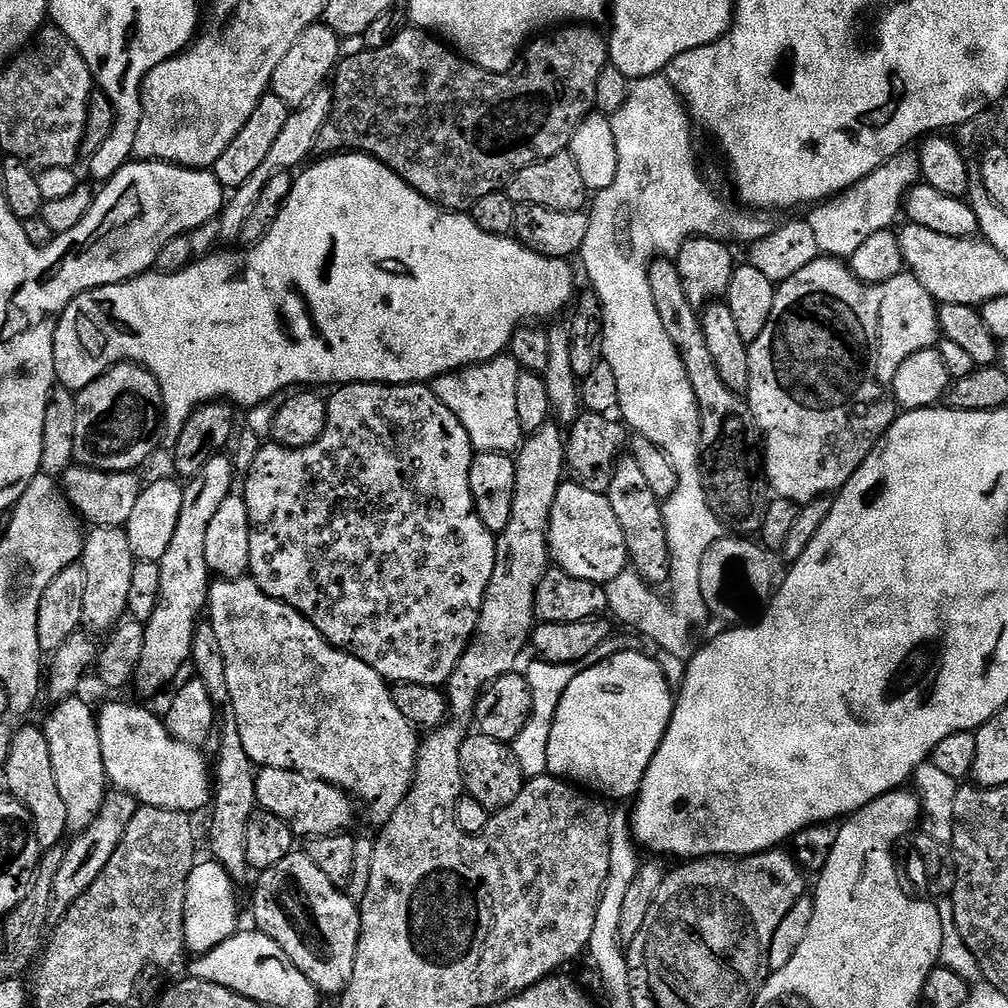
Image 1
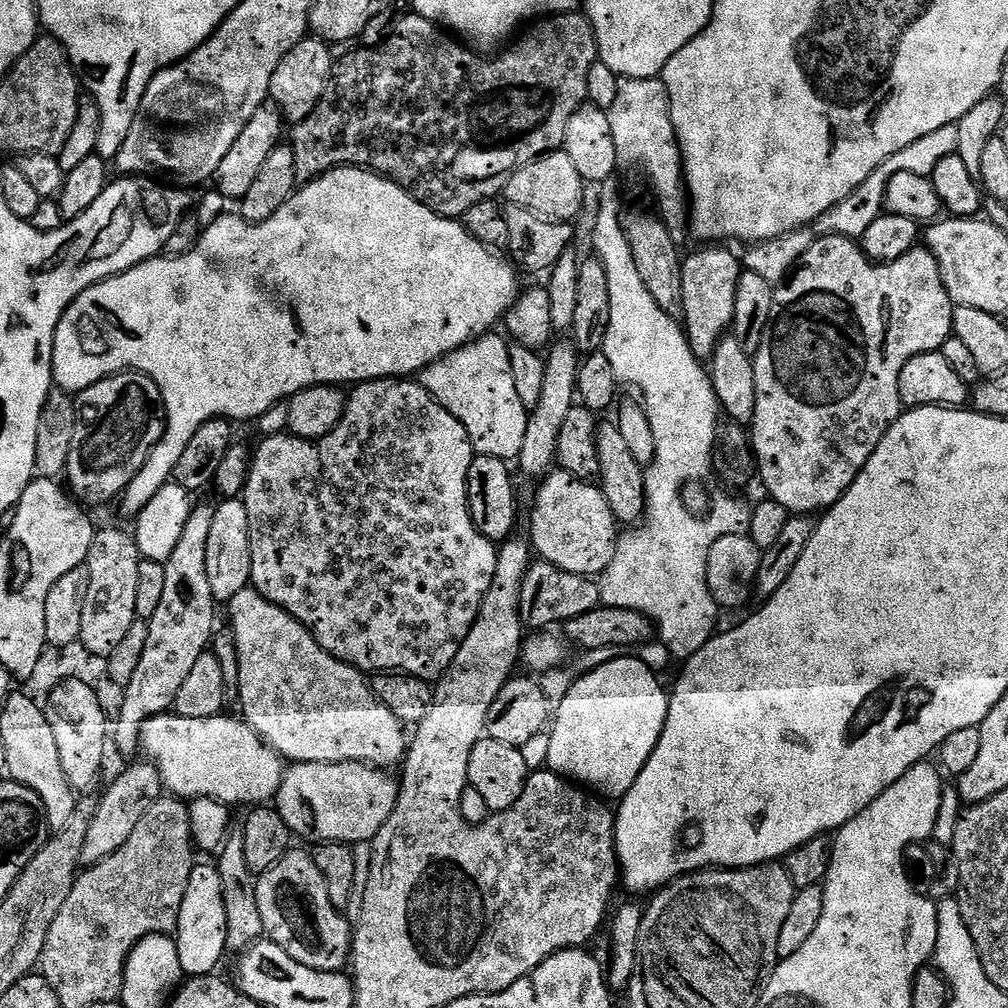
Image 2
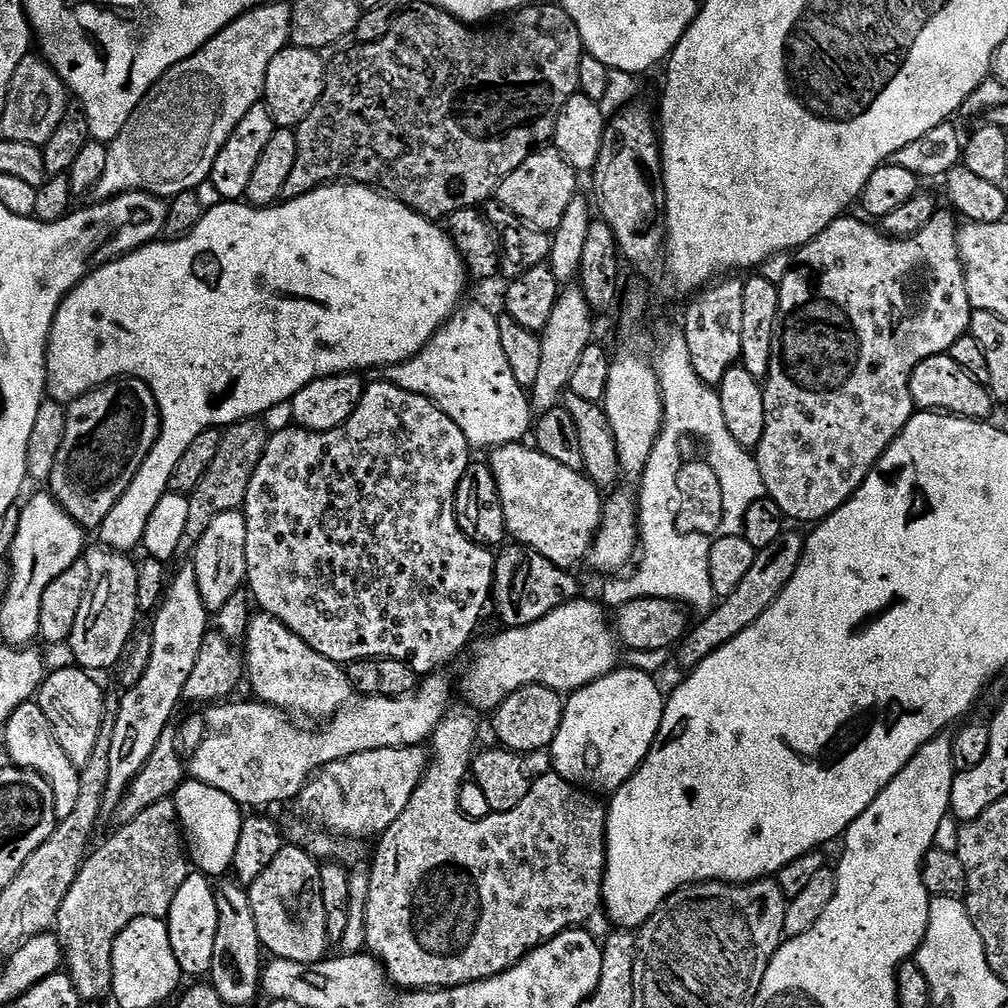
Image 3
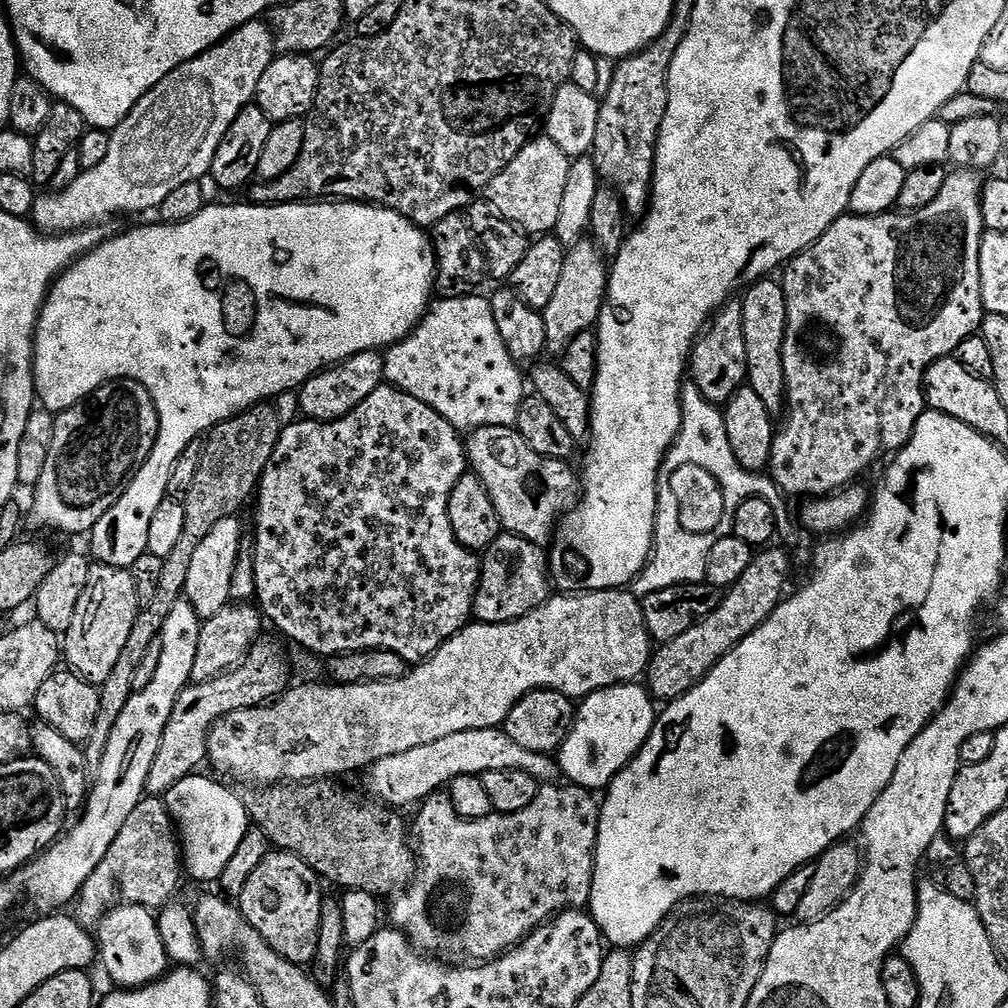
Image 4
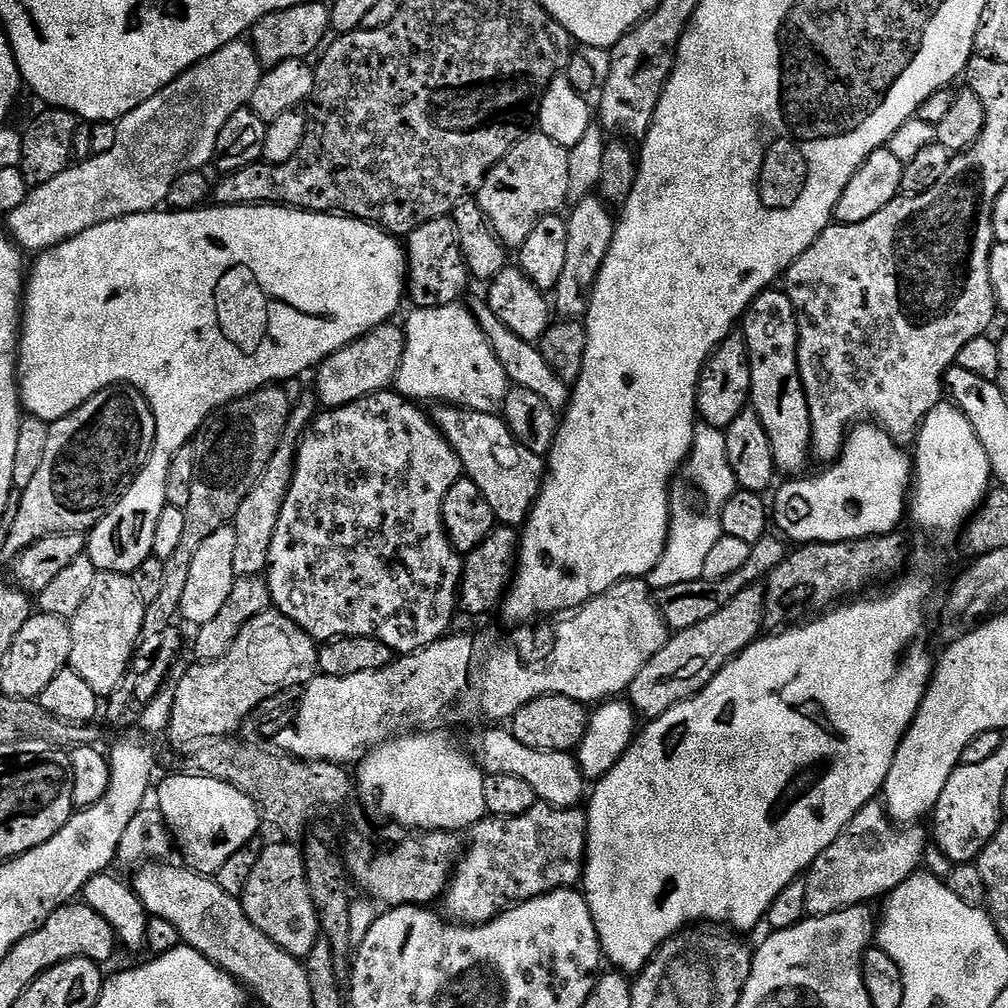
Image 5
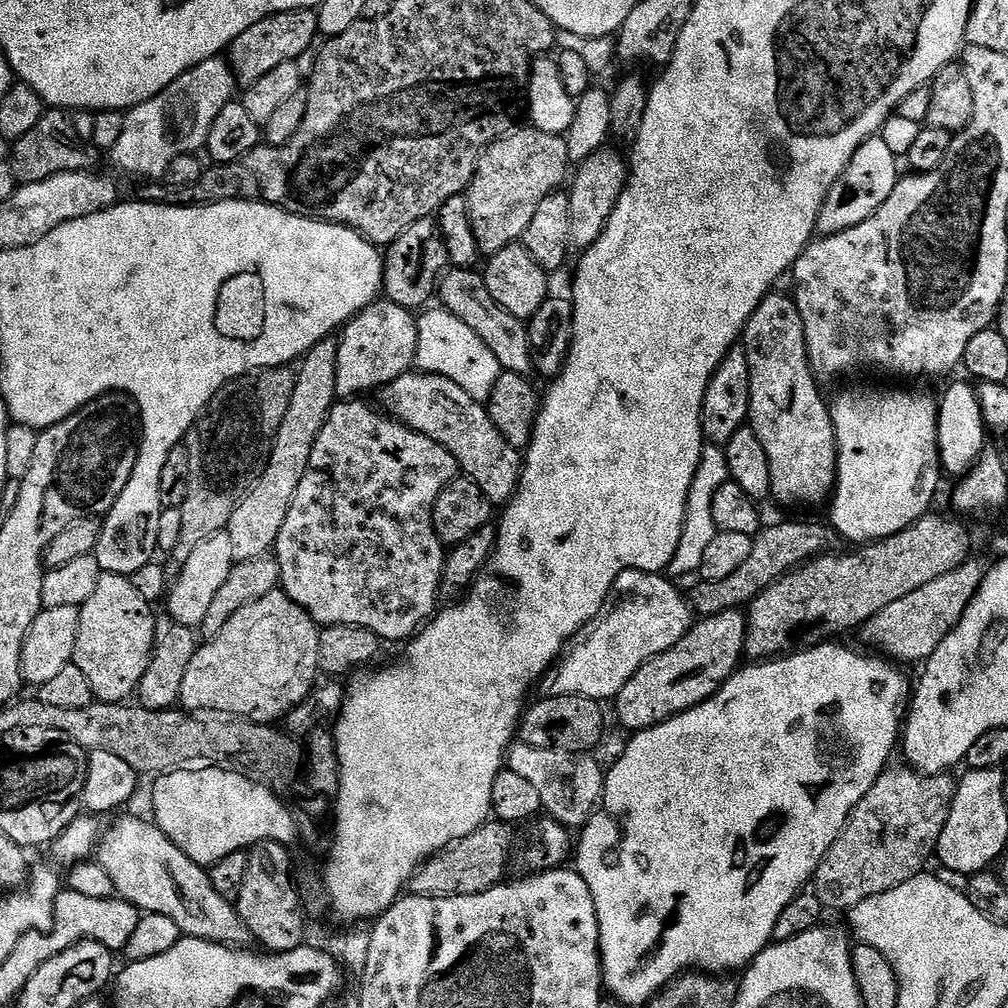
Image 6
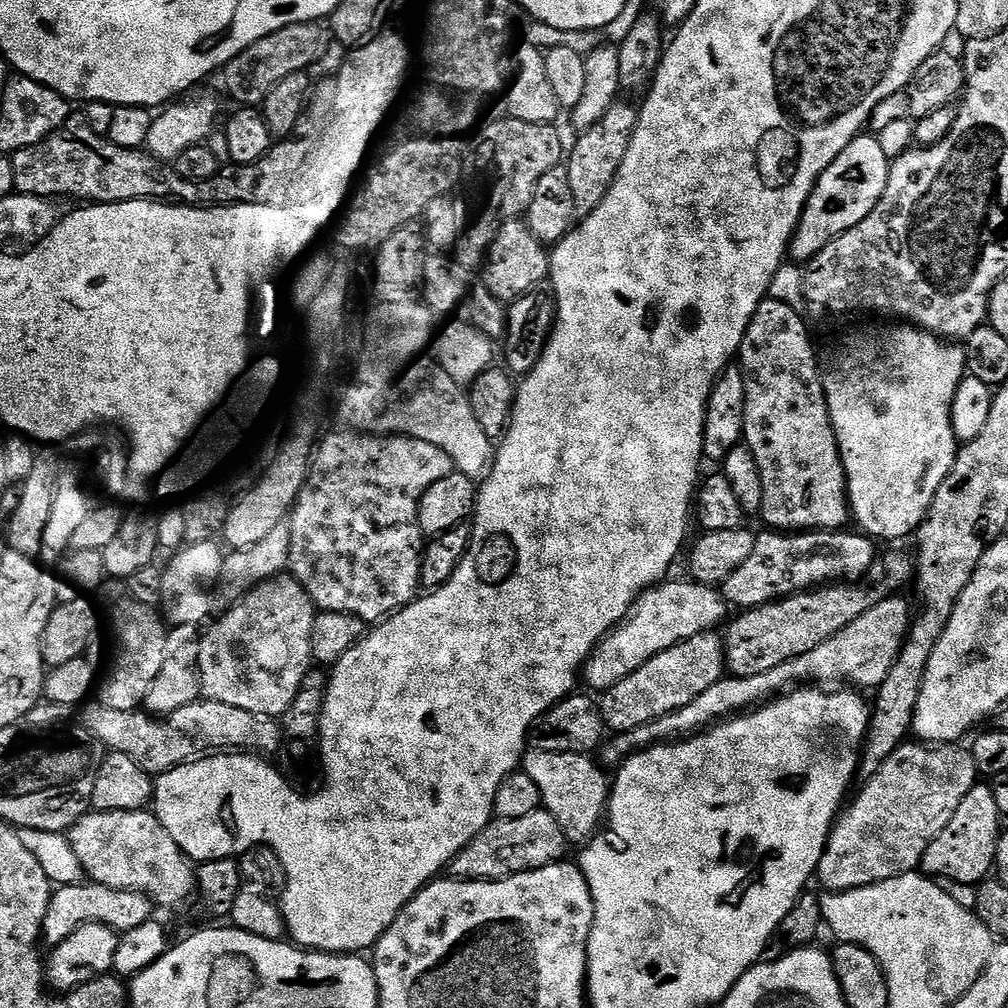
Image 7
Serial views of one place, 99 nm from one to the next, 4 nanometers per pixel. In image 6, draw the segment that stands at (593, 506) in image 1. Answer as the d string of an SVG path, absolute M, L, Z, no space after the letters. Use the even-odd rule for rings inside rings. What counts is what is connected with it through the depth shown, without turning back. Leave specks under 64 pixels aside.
M413 370L394 378L394 382L383 385L383 392L383 411L399 424L404 424L410 430L438 442L438 446L450 450L450 454L454 454L456 459L457 469L480 487L482 494L486 494L486 498L493 506L503 506L511 500L520 481L522 452L521 449L510 446L510 442L506 442L506 438L498 430L498 426L494 426L494 422L490 422L488 409L481 401L470 398L470 394L466 394L466 390L462 390L462 386L450 382L450 378L442 378L419 370Z

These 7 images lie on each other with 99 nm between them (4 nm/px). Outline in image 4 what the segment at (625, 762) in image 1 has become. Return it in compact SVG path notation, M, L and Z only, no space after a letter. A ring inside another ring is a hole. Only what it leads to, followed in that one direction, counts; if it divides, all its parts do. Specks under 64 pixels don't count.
M640 682L615 684L583 697L575 709L572 729L568 732L558 753L558 763L563 779L577 784L579 788L607 789L615 781L616 776L624 770L624 767L631 764L632 759L639 756L640 751L651 741L648 739L652 736L652 727L655 724L657 727L658 724L658 708L656 712L655 706L657 707L652 693Z

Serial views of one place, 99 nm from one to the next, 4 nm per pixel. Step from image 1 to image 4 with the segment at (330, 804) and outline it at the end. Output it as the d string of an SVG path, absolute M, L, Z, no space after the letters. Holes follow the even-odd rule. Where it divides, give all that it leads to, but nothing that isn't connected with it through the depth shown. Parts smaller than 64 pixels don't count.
M500 728L482 730L462 730L462 734L450 734L430 742L426 746L414 746L402 754L382 758L367 769L368 788L377 796L381 805L396 810L405 810L413 804L419 805L429 799L440 787L451 785L459 776L486 775L490 770L522 770L538 782L552 782L561 775L559 763L551 755L518 746ZM380 799L380 800L379 800Z

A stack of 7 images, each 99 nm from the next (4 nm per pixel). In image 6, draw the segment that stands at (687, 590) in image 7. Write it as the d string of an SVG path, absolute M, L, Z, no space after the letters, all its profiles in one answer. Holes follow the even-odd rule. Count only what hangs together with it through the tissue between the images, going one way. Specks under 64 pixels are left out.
M627 568L614 582L610 599L604 605L604 611L591 625L590 631L581 635L563 653L558 666L543 677L543 691L549 696L581 696L597 702L611 701L622 690L622 686L626 686L626 682L638 674L641 666L650 662L650 658L670 650L674 642L682 642L684 635L692 629L694 613L688 607L685 593L680 593L671 583L675 584L667 575Z

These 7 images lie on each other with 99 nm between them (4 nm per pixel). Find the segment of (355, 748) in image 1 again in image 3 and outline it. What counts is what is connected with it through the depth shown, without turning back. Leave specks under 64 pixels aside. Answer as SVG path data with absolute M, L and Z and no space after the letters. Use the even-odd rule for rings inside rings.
M263 614L253 615L248 634L242 641L246 657L246 680L252 683L252 692L261 704L271 704L285 714L296 711L316 722L324 722L336 715L353 699L348 673L330 658L322 658L318 650L306 646L278 618Z

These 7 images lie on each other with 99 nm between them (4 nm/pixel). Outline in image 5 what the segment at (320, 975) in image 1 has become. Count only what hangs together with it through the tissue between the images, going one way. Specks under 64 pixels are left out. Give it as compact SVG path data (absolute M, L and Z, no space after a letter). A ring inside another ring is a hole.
M295 843L264 844L260 849L258 862L246 882L244 895L239 897L246 918L270 942L282 946L286 954L303 958L314 950L316 941L321 939L318 914L314 910L314 898L310 898L310 886L306 882L306 866L303 851Z

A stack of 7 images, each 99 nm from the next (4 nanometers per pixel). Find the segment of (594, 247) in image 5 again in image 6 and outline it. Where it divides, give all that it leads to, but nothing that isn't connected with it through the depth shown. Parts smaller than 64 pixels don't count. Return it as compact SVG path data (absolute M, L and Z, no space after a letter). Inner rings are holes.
M612 146L599 148L597 152L590 154L590 158L581 162L571 177L572 188L570 187L568 197L570 198L570 249L573 253L582 254L590 246L594 246L594 242L598 242L598 238L604 233L605 226L610 222L610 214L614 214L614 206L618 206L620 196L624 193L628 183L629 165L625 157L623 160L615 150L617 151Z

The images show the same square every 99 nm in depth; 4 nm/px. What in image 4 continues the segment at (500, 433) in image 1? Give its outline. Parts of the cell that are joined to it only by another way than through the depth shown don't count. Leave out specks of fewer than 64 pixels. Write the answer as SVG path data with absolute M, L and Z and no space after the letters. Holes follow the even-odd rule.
M473 294L458 298L440 298L425 311L420 325L404 340L393 344L383 353L384 379L391 387L426 402L446 422L458 430L471 430L482 426L515 425L518 410L526 395L526 380L520 377L521 365L513 360L498 334L498 325L494 322L494 310L491 299Z

